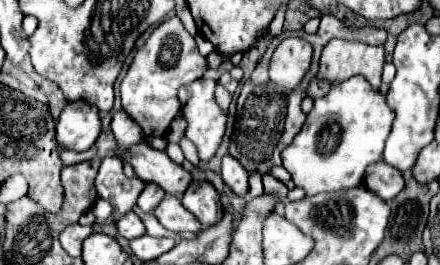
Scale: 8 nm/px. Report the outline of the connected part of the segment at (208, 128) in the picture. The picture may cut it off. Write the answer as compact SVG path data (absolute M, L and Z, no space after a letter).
M199 78L199 80L179 88L179 102L181 102L181 108L183 108L181 114L187 120L185 136L197 146L201 162L207 162L217 152L221 138L225 134L225 124L227 124L227 114L219 108L219 104L215 100L215 80Z

